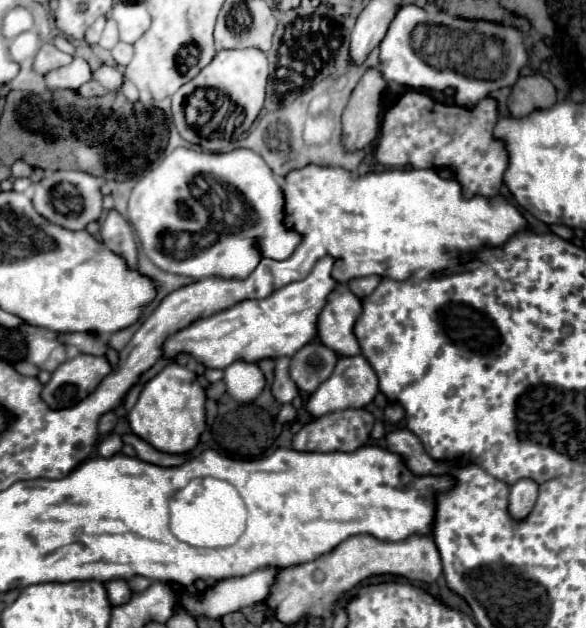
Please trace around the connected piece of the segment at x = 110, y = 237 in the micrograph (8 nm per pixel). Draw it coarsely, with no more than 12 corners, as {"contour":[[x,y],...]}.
{"contour":[[117,211],[101,221],[101,241],[137,269],[137,237]]}

